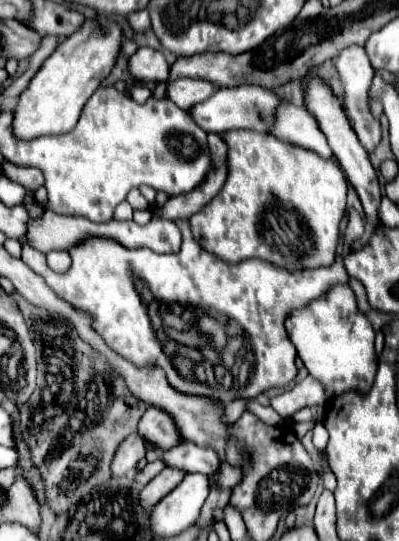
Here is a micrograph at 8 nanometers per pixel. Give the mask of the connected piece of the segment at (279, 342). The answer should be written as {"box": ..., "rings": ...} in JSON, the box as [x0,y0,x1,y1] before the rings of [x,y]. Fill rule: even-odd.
{"box":[22,219,364,403],"rings":[[[187,219],[177,220],[176,224],[182,233],[182,249],[174,255],[158,255],[144,247],[128,249],[118,241],[106,237],[86,237],[82,243],[68,249],[72,257],[72,267],[68,269],[68,273],[60,275],[48,267],[44,253],[32,249],[22,237],[22,261],[32,271],[36,271],[36,275],[40,275],[44,283],[48,283],[48,287],[52,287],[52,291],[60,295],[60,299],[76,307],[76,311],[92,315],[92,327],[100,331],[108,347],[112,347],[118,355],[124,355],[124,359],[128,359],[130,363],[136,363],[136,367],[160,365],[160,369],[164,369],[166,373],[168,383],[180,393],[216,399],[218,403],[230,403],[234,399],[254,399],[266,389],[284,387],[294,381],[294,377],[298,375],[298,369],[294,365],[296,349],[286,335],[284,321],[292,309],[304,307],[306,303],[318,299],[332,285],[348,283],[343,258],[350,252],[351,243],[363,235],[364,223],[347,223],[343,234],[343,251],[332,267],[300,271],[280,269],[264,259],[246,259],[230,265],[216,255],[204,251],[192,239]],[[140,285],[148,287],[154,299],[168,299],[168,303],[196,303],[220,311],[222,315],[228,315],[228,319],[234,319],[242,327],[254,355],[254,367],[246,383],[236,385],[232,391],[218,391],[196,381],[186,381],[174,369],[172,361],[164,355],[162,345],[156,339]]]}

